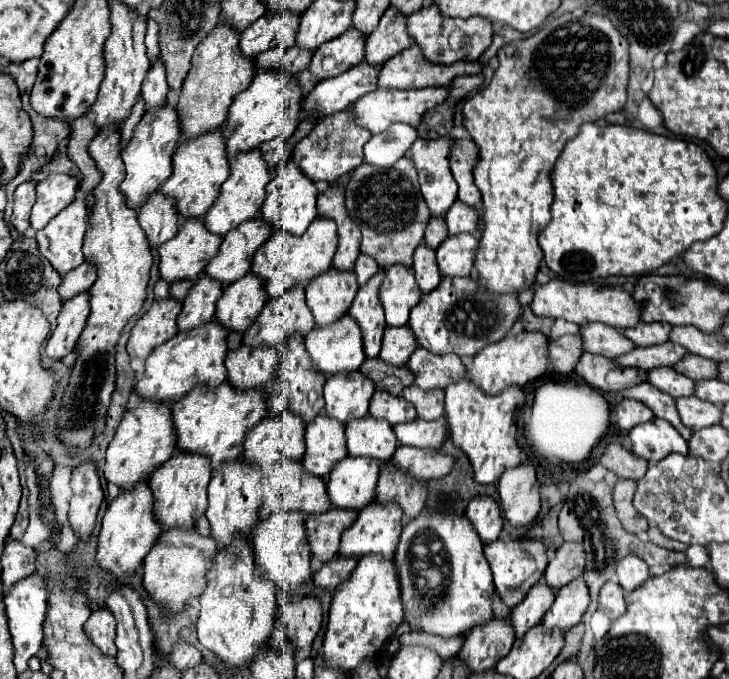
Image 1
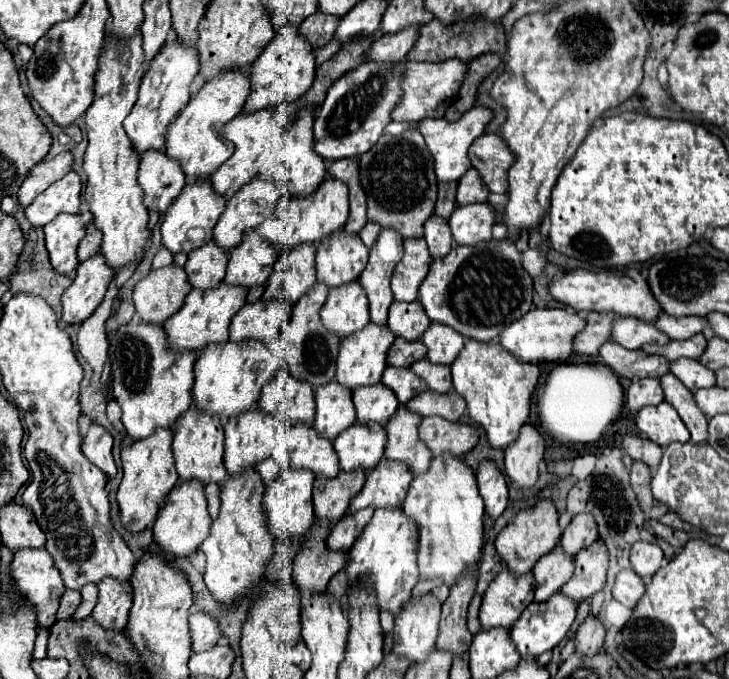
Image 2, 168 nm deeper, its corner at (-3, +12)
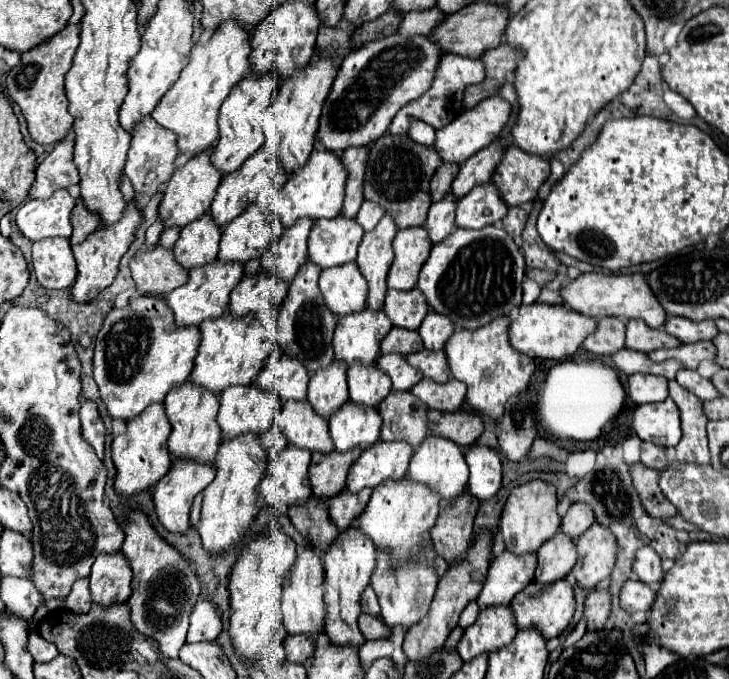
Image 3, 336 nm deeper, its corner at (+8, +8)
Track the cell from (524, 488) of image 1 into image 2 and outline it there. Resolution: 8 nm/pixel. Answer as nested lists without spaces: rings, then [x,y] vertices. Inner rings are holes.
[[[524,424],[518,440],[506,448],[504,464],[508,478],[520,490],[532,488],[538,480],[538,464],[542,456],[544,456],[544,438],[534,426]]]

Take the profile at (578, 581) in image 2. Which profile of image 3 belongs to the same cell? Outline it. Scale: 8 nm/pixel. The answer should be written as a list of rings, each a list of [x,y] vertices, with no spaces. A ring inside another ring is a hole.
[[[593,522],[593,526],[579,536],[577,552],[579,560],[567,580],[585,588],[595,588],[601,580],[609,578],[613,570],[617,558],[617,540],[613,538],[613,532]]]

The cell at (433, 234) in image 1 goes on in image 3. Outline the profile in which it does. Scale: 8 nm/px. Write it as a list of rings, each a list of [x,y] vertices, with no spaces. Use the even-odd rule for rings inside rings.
[[[443,164],[431,178],[431,198],[437,202],[451,190],[451,182],[459,172],[459,164]]]

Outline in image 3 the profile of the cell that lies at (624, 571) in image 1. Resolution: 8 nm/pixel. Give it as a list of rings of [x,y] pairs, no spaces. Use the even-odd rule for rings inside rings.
[[[641,548],[635,554],[633,572],[645,584],[659,584],[665,576],[661,568],[661,558],[657,556],[657,552],[653,552],[653,548]]]

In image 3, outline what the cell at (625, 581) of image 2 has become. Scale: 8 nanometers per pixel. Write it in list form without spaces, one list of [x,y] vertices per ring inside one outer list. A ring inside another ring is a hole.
[[[627,580],[623,590],[621,590],[621,608],[627,610],[629,614],[633,612],[647,612],[653,606],[655,600],[655,590],[649,588],[647,584],[639,582],[639,580]]]

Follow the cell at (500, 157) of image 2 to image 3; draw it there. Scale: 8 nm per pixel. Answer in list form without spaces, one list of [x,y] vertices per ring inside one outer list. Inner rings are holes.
[[[511,144],[497,166],[497,172],[493,174],[493,184],[501,190],[503,200],[509,206],[521,206],[523,202],[537,198],[539,188],[549,176],[549,160],[541,160],[541,156],[529,156]]]

